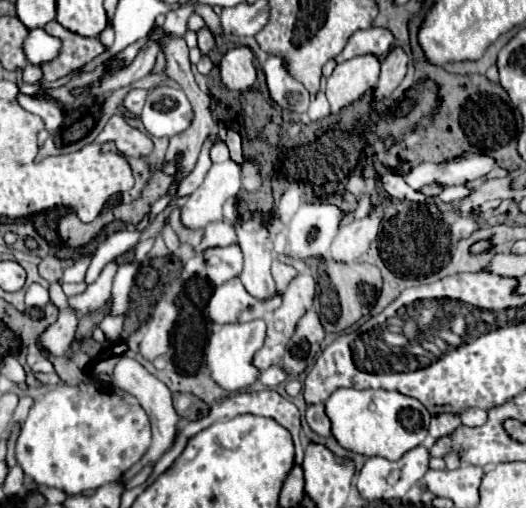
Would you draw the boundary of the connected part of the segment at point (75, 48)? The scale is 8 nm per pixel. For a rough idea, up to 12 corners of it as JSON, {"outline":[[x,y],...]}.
{"outline":[[57,21],[45,31],[61,39],[61,55],[41,67],[45,81],[69,75],[107,47],[63,29]]}

